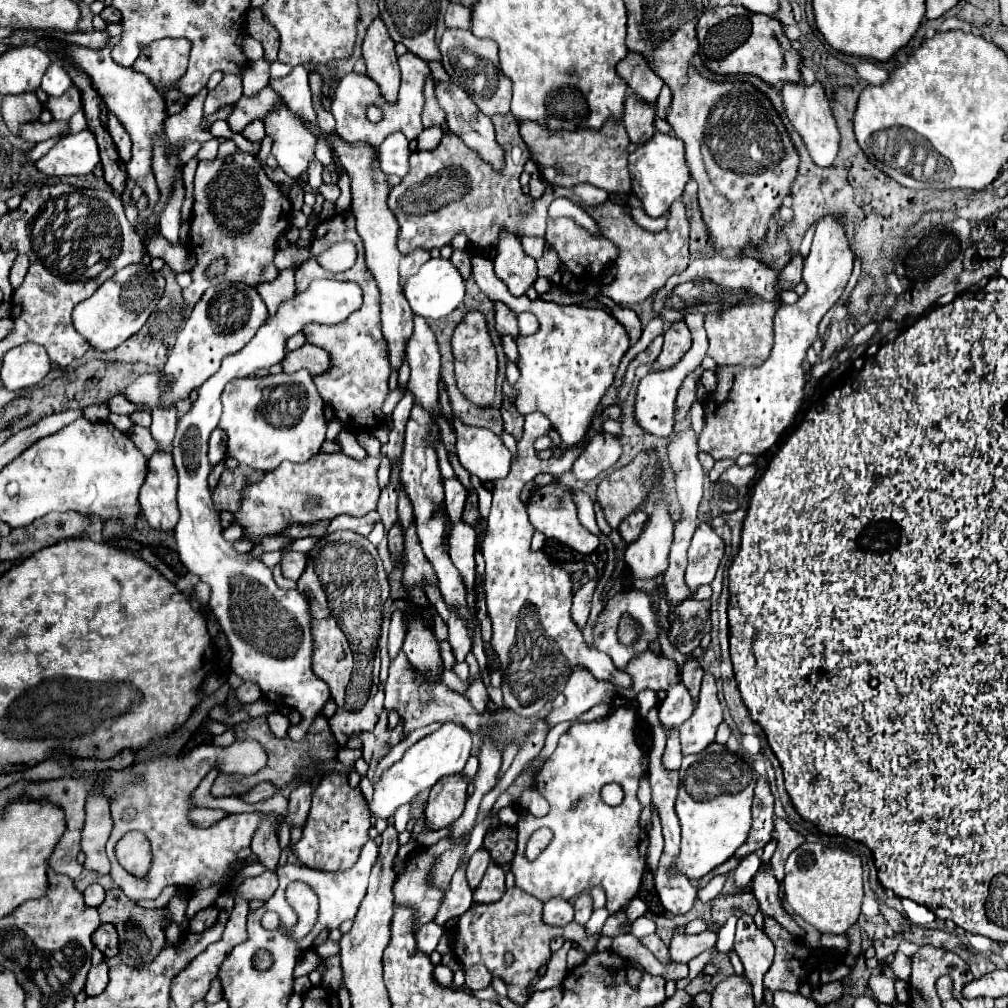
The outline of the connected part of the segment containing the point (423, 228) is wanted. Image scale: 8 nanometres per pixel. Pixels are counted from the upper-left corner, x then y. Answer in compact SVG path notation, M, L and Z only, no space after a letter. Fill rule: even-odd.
M444 134L436 150L412 152L410 172L398 186L392 188L388 196L388 206L400 222L400 254L410 254L416 248L442 248L444 244L452 242L456 232L464 232L468 240L478 248L494 246L502 230L522 236L542 236L546 232L548 204L556 196L566 196L584 210L598 208L608 200L608 192L598 190L596 186L576 186L574 190L548 186L544 196L534 202L534 214L518 218L518 206L530 202L530 196L522 192L519 183L523 171L521 164L523 166L525 163L514 164L514 160L506 160L506 170L502 174L494 174L490 166L478 162L478 156L470 154L470 150L466 150L466 146L462 146L462 140L454 134Z

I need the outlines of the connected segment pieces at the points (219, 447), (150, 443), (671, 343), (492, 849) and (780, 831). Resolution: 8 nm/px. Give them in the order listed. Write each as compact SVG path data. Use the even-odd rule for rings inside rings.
M216 428L210 436L210 448L208 448L210 466L216 466L224 458L226 458L226 434L222 434L222 430Z
M132 426L128 434L130 434L130 438L134 438L134 444L138 446L138 450L140 450L146 458L150 458L150 454L154 454L154 452L160 448L158 442L152 438L152 434L150 434L148 428Z
M684 320L670 324L670 328L664 332L664 348L658 356L658 362L652 364L652 368L656 370L664 370L674 366L692 346L692 338L690 338L690 330L686 326Z
M500 824L500 828L484 838L484 846L496 864L512 862L516 854L516 828Z
M782 818L774 820L774 830L776 830L778 846L776 846L776 852L774 852L770 862L772 862L772 868L774 868L774 876L780 882L784 878L784 862L786 862L786 858L790 856L792 850L796 850L800 844L804 844L804 836L798 834L796 830L792 830L788 826L788 822L782 820Z

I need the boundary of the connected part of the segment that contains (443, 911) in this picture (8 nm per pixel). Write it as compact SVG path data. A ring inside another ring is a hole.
M458 868L454 872L454 878L452 878L452 884L450 884L450 890L436 914L436 924L444 926L450 918L458 918L462 916L468 906L472 904L472 890L466 882L466 876L464 876L464 868Z

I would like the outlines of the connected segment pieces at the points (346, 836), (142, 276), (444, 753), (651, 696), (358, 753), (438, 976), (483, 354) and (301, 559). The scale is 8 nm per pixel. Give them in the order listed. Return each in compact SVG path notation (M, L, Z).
M326 774L312 794L312 808L302 830L302 838L294 844L298 860L316 870L338 872L350 870L358 862L358 854L368 840L370 812L360 788L350 788L348 778L340 774Z
M146 264L126 266L118 270L118 274L108 278L88 300L84 300L74 308L72 312L74 328L80 336L88 340L88 344L94 350L110 352L146 324L148 316L156 310L162 292L164 292L164 278L160 272L154 272Z
M442 722L442 726L436 732L424 736L414 746L410 746L402 760L398 760L382 774L382 780L374 788L374 798L370 806L374 816L380 818L392 816L402 804L412 802L418 794L426 794L434 786L434 782L438 782L438 778L460 772L466 766L470 752L472 752L472 732L458 722Z
M642 690L642 692L638 692L636 700L638 700L638 704L640 704L640 714L642 714L642 716L646 716L646 712L648 712L652 706L656 706L656 702L658 702L654 690Z
M342 748L342 750L340 750L340 754L338 754L338 760L340 760L344 766L348 766L348 768L352 768L352 766L354 766L354 762L356 762L358 758L362 758L362 750Z
M438 964L434 968L434 980L438 984L442 984L442 986L452 986L452 972L450 972L450 968L446 968L444 964Z
M472 310L464 316L464 320L456 326L452 334L452 354L454 354L454 366L456 366L456 384L458 390L466 396L468 402L480 408L490 408L494 402L496 392L496 378L498 378L498 356L496 346L492 342L492 336L488 332L486 316L478 310Z
M286 552L282 558L282 574L290 580L298 580L306 570L308 556L302 552Z

